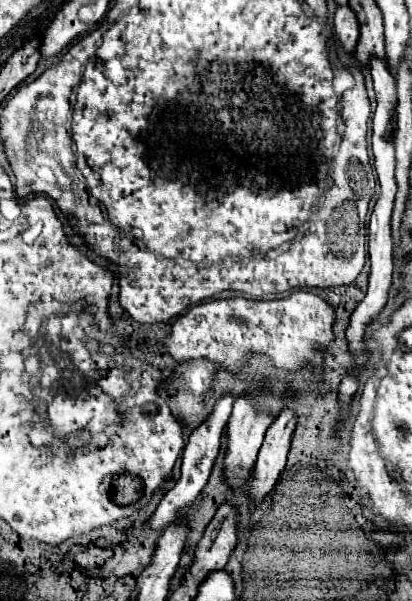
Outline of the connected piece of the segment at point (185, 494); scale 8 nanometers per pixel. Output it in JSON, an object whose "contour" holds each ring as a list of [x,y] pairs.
{"contour":[[[225,393],[217,399],[215,403],[215,409],[213,413],[207,417],[205,423],[201,423],[189,437],[185,449],[183,449],[183,465],[181,465],[181,479],[177,481],[177,485],[161,499],[157,511],[151,515],[151,519],[145,523],[145,531],[163,531],[167,525],[171,525],[181,509],[189,507],[195,503],[195,499],[201,495],[203,487],[207,485],[209,481],[209,475],[211,475],[211,469],[213,469],[213,463],[219,455],[219,447],[221,447],[221,435],[225,433],[227,429],[227,421],[231,417],[231,411],[233,411],[233,401],[235,401],[235,395],[233,393]]]}

